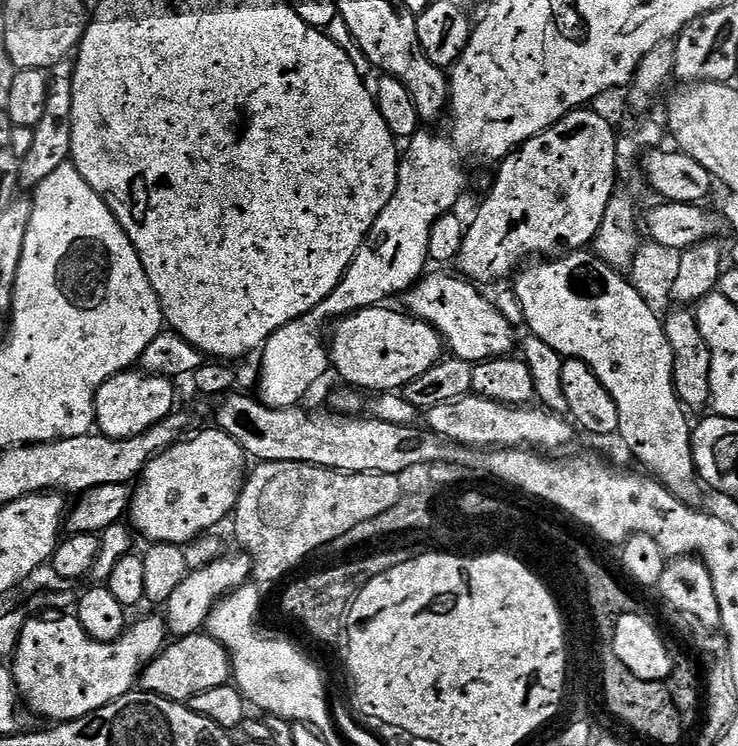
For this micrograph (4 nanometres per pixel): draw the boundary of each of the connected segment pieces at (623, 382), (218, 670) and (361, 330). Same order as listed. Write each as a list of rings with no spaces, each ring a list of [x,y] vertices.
[[[576,258],[540,262],[532,266],[537,268],[529,267],[529,272],[525,271],[515,281],[516,296],[524,307],[524,316],[528,319],[529,326],[532,327],[531,335],[542,338],[546,346],[558,350],[561,356],[586,362],[586,366],[594,370],[608,393],[616,399],[620,411],[619,435],[624,436],[625,446],[649,468],[645,469],[665,488],[672,491],[683,504],[697,510],[703,509],[705,489],[702,487],[702,480],[696,469],[696,458],[692,453],[693,425],[688,424],[689,413],[676,392],[675,351],[664,333],[664,320],[651,304],[644,300],[627,275],[619,276],[621,273],[615,267],[605,263],[603,259],[595,259],[588,260],[585,264],[579,264]]]
[[[195,634],[195,635],[185,635],[182,640],[178,641],[177,644],[172,645],[172,643],[164,650],[163,654],[156,657],[155,660],[149,665],[146,677],[143,679],[142,688],[144,684],[144,688],[146,691],[145,693],[151,694],[153,697],[156,698],[163,698],[166,700],[172,700],[175,704],[188,704],[194,697],[200,694],[206,694],[207,691],[210,690],[218,690],[219,688],[225,687],[229,683],[228,680],[231,678],[233,679],[234,676],[234,660],[230,655],[227,648],[224,647],[223,644],[220,643],[219,639],[215,635],[213,636],[204,636],[205,634]]]
[[[368,306],[357,316],[344,320],[336,337],[330,340],[330,351],[332,363],[337,377],[340,376],[345,385],[365,393],[376,392],[375,394],[396,394],[415,380],[423,381],[428,373],[433,371],[441,363],[440,355],[446,352],[446,343],[443,336],[436,329],[432,328],[424,320],[418,320],[411,315],[400,312],[387,312],[384,306]]]

